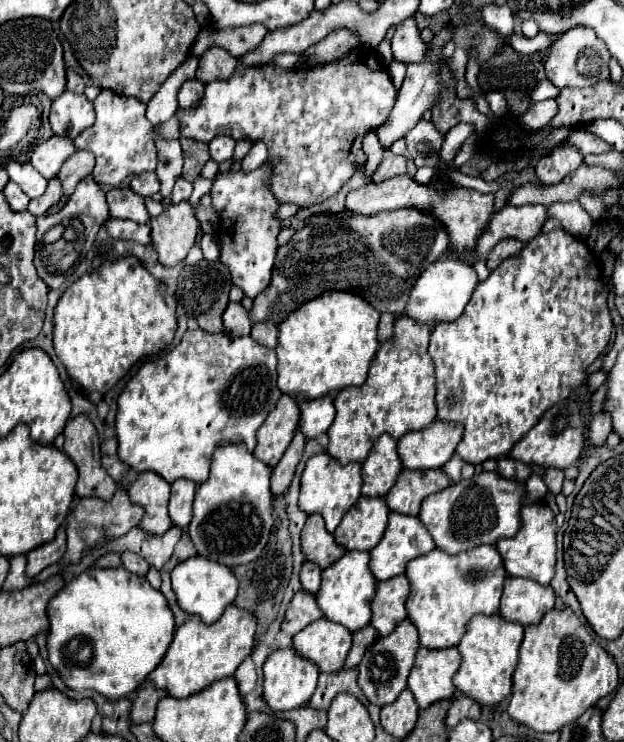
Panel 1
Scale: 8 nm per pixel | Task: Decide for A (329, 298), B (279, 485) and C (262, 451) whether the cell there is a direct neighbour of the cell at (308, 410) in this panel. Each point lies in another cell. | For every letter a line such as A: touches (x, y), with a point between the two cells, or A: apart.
A: touches (316, 397)
B: touches (303, 433)
C: touches (300, 414)

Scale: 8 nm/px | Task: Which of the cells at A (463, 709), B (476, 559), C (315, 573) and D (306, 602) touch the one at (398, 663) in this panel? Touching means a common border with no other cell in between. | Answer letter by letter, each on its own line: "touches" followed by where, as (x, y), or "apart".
A: apart
B: touches (416, 628)
C: apart
D: apart

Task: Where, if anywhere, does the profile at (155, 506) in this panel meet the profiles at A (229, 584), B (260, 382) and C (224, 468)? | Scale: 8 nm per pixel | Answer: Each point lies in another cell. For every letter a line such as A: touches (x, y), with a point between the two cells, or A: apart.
A: apart
B: touches (157, 475)
C: apart

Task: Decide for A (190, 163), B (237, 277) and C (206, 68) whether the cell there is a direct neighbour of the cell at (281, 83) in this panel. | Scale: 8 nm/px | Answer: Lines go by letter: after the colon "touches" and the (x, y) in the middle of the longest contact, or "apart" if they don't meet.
A: touches (194, 139)
B: touches (270, 179)
C: touches (224, 79)

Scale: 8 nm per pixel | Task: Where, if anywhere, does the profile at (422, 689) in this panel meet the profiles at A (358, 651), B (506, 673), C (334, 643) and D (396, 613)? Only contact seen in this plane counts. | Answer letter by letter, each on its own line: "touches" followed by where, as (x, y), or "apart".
A: apart
B: touches (459, 667)
C: apart
D: apart

